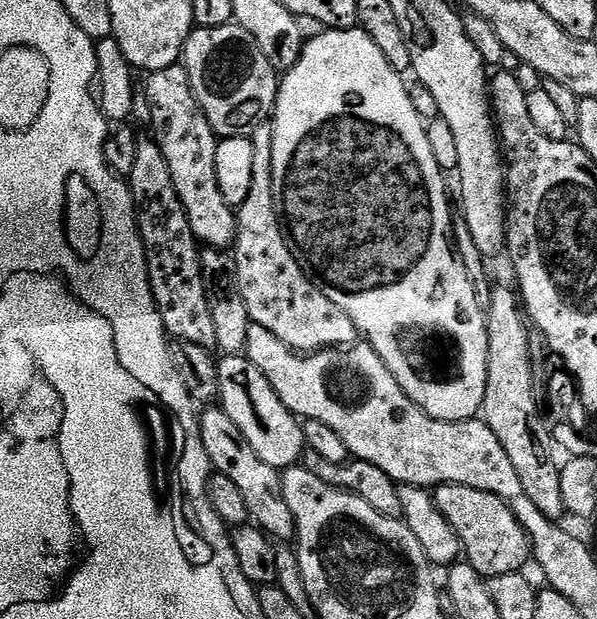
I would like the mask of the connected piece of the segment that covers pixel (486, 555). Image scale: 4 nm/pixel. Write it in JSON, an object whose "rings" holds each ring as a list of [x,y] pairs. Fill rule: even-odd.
{"rings":[[[440,483],[434,488],[433,500],[441,517],[445,519],[453,529],[453,533],[459,538],[459,546],[465,556],[465,562],[473,565],[477,573],[490,581],[502,575],[513,575],[524,570],[523,566],[533,559],[531,550],[531,538],[525,533],[525,529],[513,513],[511,506],[501,497],[497,497],[488,491],[473,489],[469,485],[460,483]]]}

